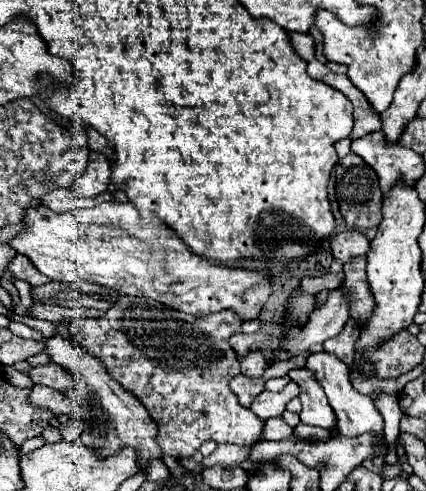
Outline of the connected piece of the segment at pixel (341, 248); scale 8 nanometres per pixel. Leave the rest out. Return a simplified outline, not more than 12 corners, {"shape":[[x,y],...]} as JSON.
{"shape":[[350,229],[330,239],[336,261],[346,265],[368,253],[370,239]]}

